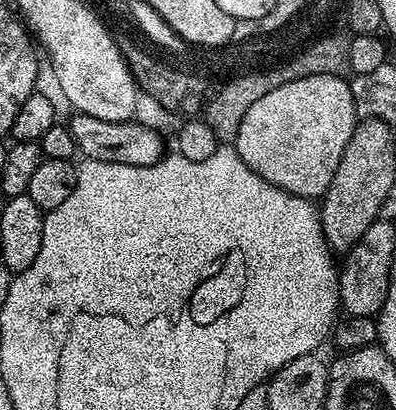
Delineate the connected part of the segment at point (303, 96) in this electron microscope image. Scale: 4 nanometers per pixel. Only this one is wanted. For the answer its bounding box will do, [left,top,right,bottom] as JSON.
[233,74,357,198]

